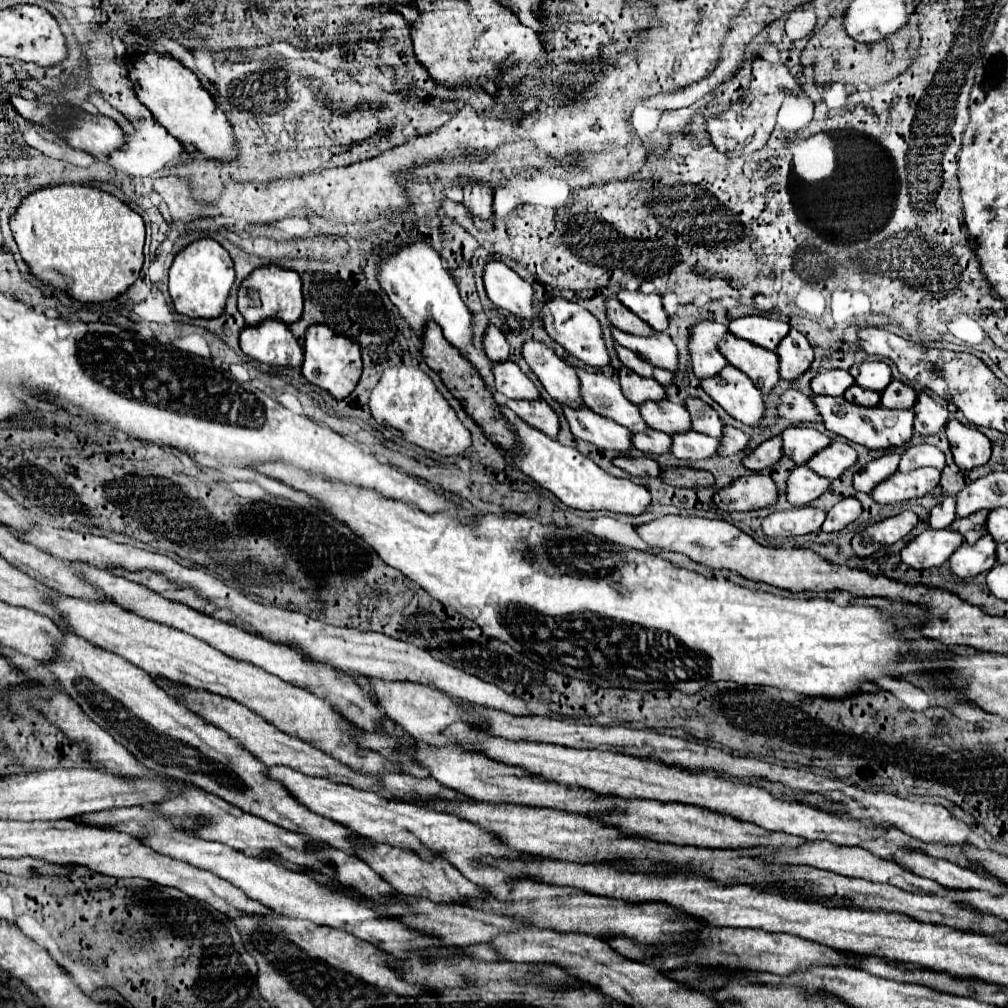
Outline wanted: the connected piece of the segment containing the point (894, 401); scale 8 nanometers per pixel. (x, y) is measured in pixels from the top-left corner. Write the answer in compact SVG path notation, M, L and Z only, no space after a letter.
M893 380L881 392L881 406L885 408L913 408L915 402L917 402L917 392L899 380Z

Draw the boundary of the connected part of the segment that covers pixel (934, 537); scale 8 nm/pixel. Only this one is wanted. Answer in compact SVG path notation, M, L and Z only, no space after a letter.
M925 530L901 550L901 560L917 570L943 566L961 544L963 536L955 530Z

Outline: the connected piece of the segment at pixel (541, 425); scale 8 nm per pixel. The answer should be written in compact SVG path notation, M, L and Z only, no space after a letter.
M509 400L507 406L525 422L529 422L531 426L539 428L541 432L545 432L551 438L557 438L559 434L559 416L555 414L555 410L543 400Z

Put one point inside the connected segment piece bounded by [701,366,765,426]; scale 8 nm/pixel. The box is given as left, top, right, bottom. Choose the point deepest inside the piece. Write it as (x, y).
(732, 390)

